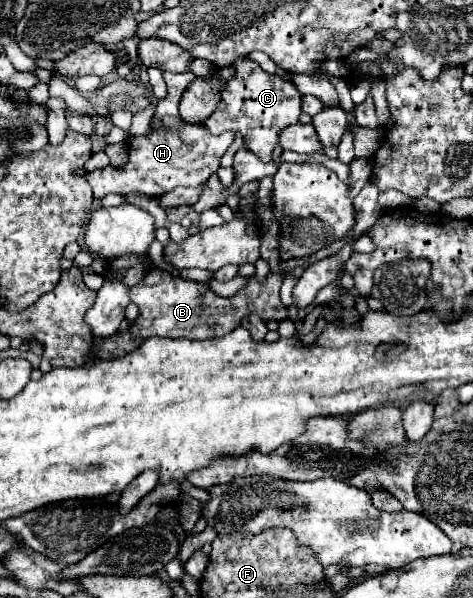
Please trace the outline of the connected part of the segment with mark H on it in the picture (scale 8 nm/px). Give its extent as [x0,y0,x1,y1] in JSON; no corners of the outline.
[86,123,234,199]

